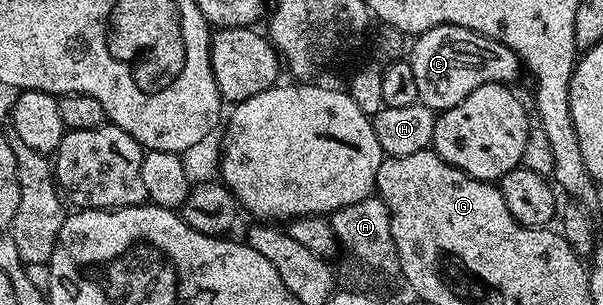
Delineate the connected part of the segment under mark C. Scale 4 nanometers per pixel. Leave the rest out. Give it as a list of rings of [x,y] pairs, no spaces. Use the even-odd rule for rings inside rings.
[[[438,25],[418,34],[414,41],[409,60],[417,79],[419,101],[436,111],[461,103],[463,94],[477,91],[477,87],[489,83],[511,83],[521,73],[520,59],[509,47],[456,25]]]

